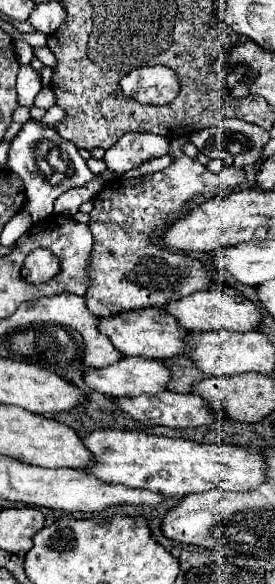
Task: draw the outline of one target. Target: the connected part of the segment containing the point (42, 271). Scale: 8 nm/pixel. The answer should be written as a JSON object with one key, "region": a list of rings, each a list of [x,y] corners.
{"region":[[[43,248],[33,250],[23,264],[23,278],[27,278],[27,282],[39,284],[43,280],[53,278],[59,272],[59,260],[55,260],[55,256],[51,252],[43,252]]]}

